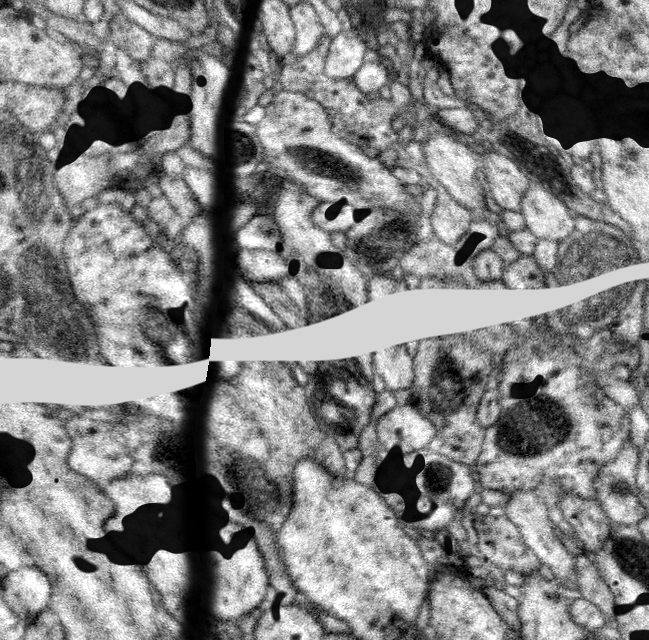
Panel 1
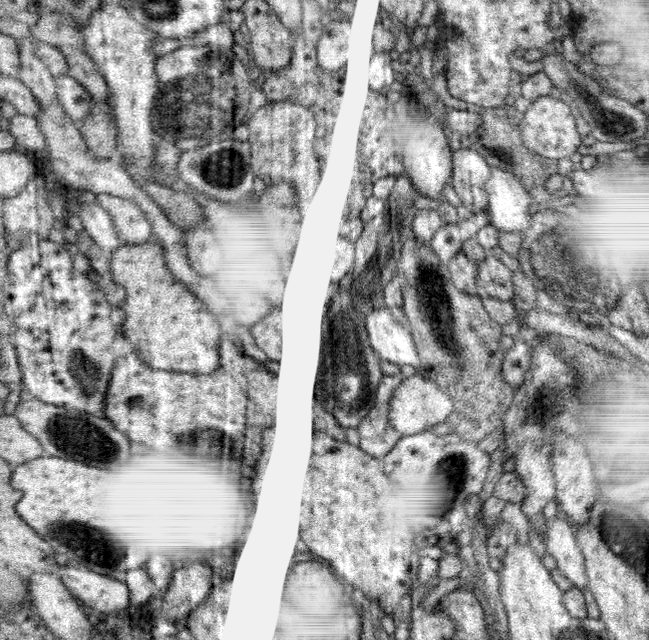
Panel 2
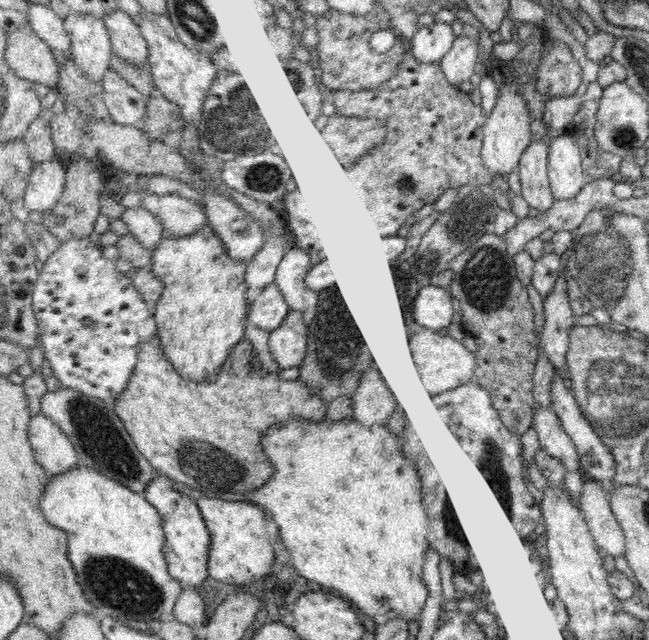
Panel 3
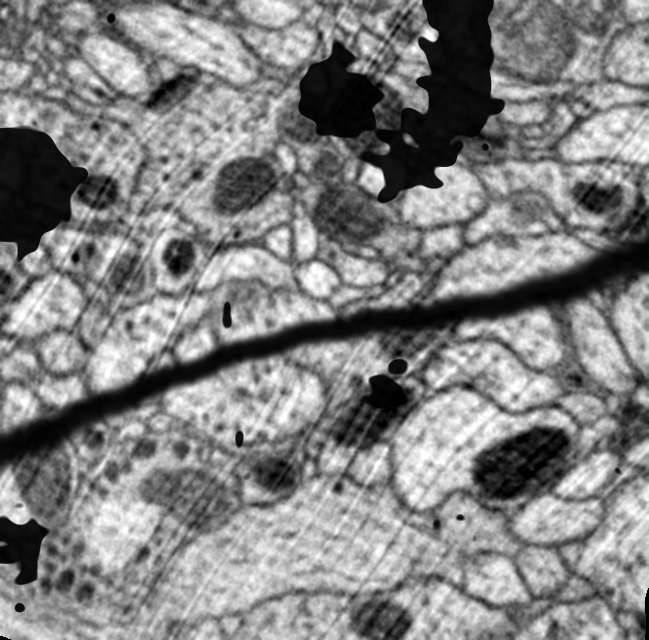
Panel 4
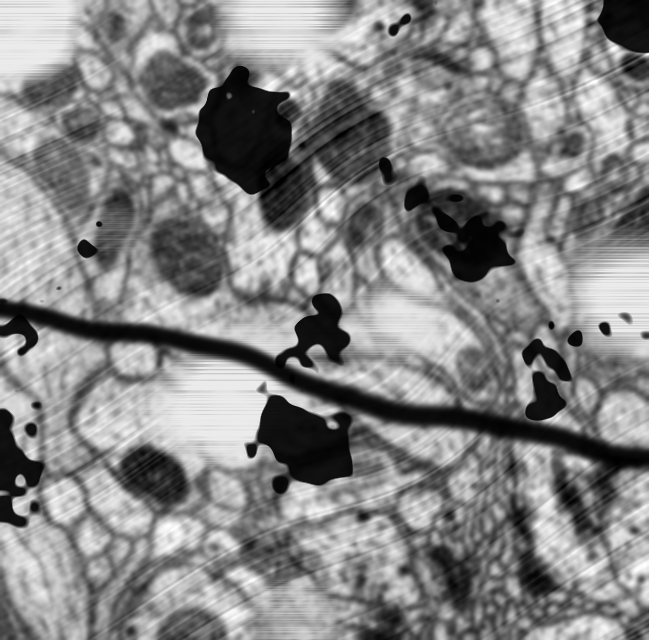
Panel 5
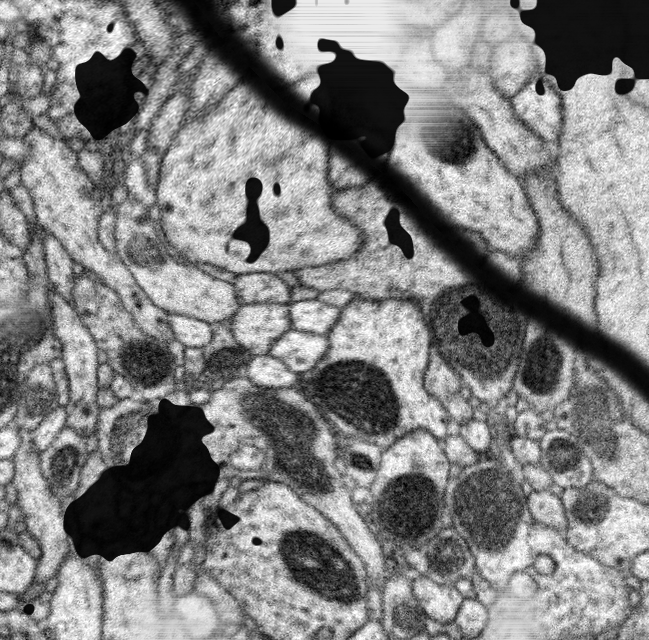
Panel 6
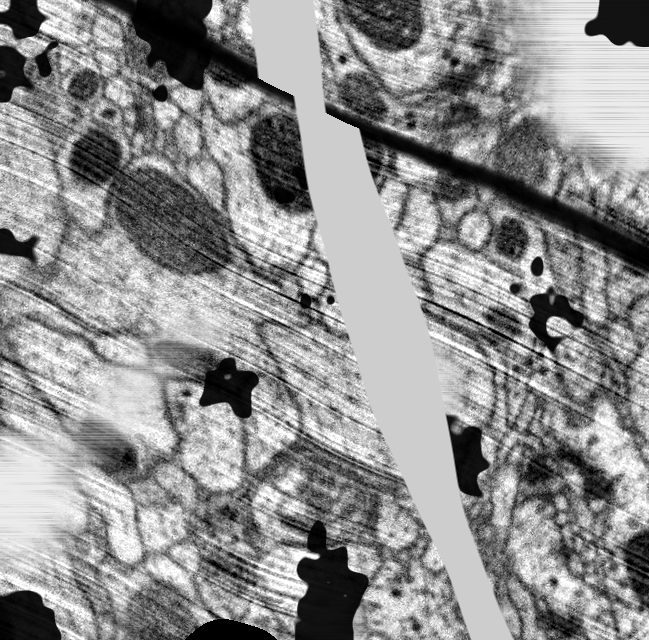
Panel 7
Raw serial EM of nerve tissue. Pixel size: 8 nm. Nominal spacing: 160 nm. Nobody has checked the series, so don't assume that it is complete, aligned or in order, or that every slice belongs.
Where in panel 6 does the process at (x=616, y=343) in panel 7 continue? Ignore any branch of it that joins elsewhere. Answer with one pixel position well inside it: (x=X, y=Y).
(x=11, y=223)

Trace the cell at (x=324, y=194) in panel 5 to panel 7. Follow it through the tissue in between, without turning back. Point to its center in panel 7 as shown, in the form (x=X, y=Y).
(x=411, y=166)

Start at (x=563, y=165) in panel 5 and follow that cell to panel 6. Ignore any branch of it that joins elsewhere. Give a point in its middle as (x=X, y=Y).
(x=61, y=460)

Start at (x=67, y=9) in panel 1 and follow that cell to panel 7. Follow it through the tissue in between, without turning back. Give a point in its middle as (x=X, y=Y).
(x=106, y=33)

